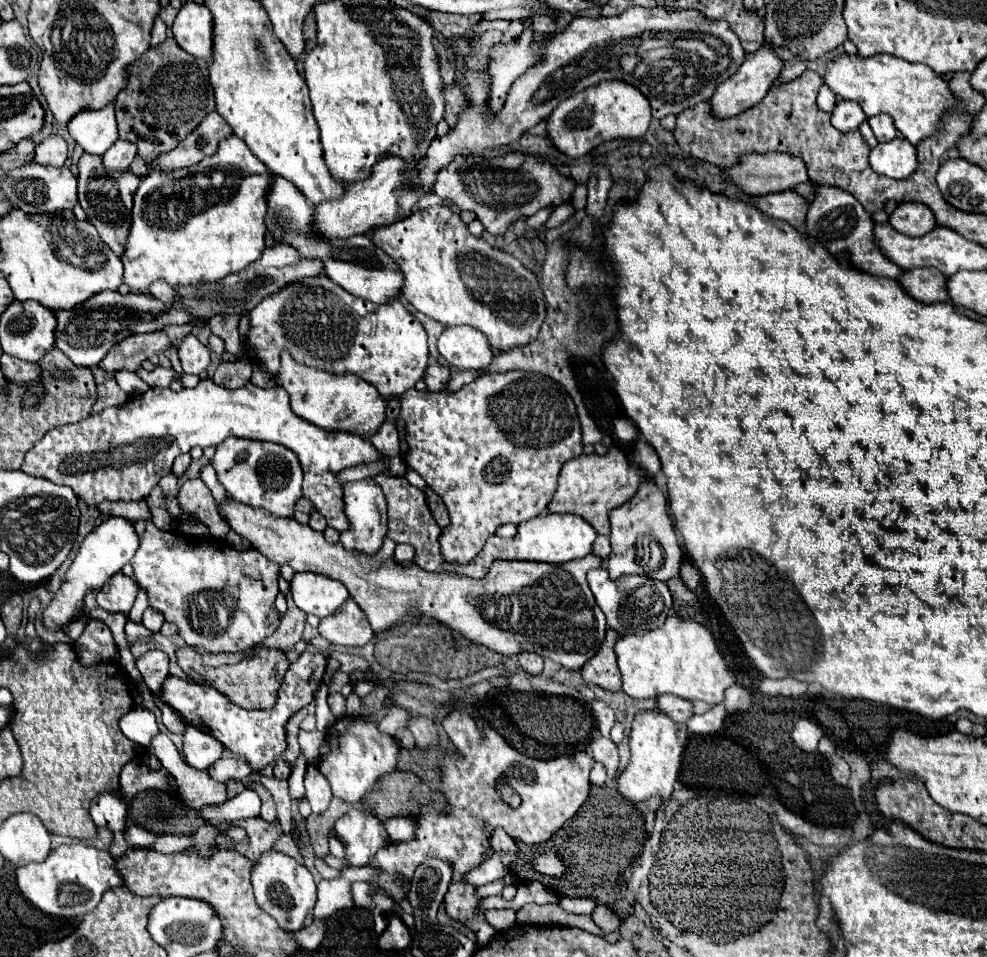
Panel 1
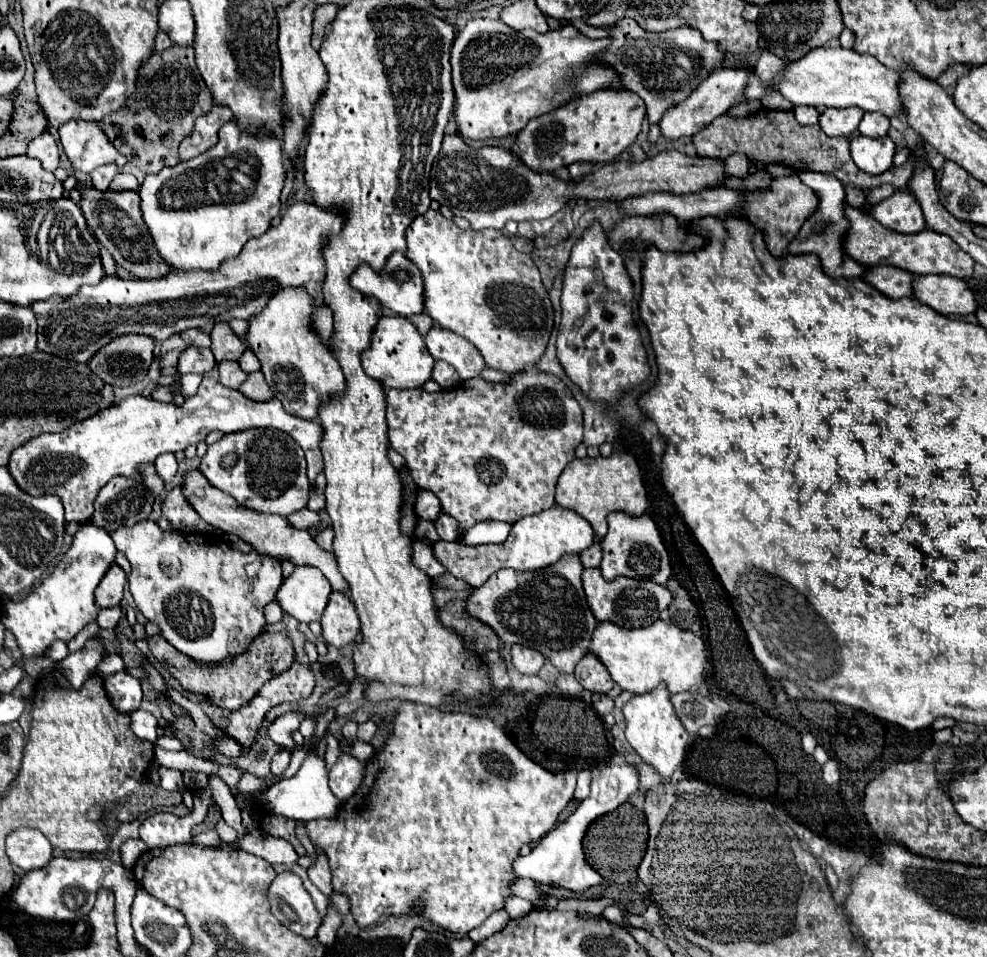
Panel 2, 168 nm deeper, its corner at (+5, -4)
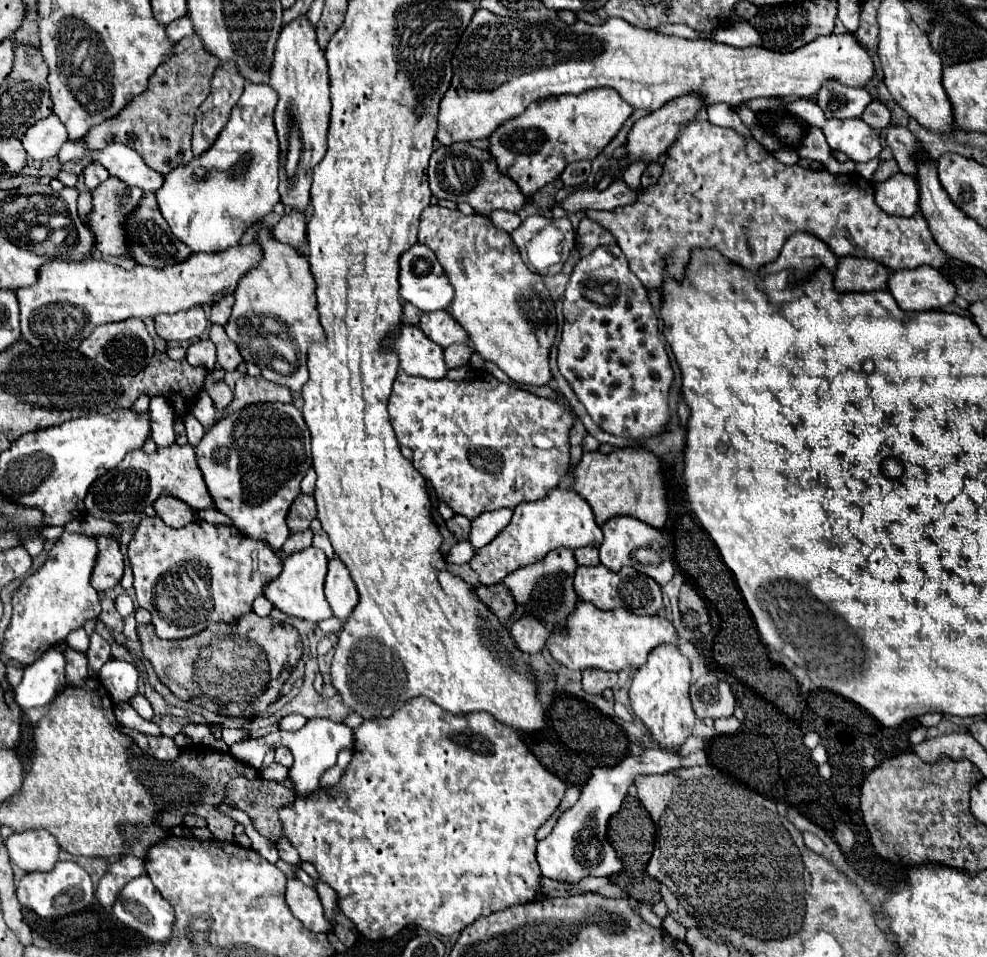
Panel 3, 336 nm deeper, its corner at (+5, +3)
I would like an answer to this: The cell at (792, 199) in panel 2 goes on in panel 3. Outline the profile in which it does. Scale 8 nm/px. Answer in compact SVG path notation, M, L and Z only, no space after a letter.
M690 121L690 125L684 127L684 131L680 133L680 137L676 139L676 143L670 147L668 151L668 159L664 163L664 173L662 177L658 179L656 185L650 185L642 191L642 197L638 197L638 201L634 201L634 205L626 205L626 207L618 207L618 209L612 209L610 213L606 211L588 211L586 215L590 215L594 221L602 223L618 241L618 247L622 249L622 253L626 255L628 259L628 265L630 265L630 271L642 281L642 285L648 289L648 291L654 291L654 289L660 289L664 285L666 279L674 279L674 281L684 281L686 277L686 269L688 269L688 263L690 263L690 253L692 249L700 247L700 249L716 249L724 255L724 259L728 259L730 263L742 267L742 269L748 269L748 271L758 271L762 265L774 261L778 257L778 253L782 251L782 245L786 243L786 239L790 235L794 235L796 231L806 231L814 237L818 237L820 241L824 241L830 251L836 255L836 257L844 257L844 255L852 255L852 257L864 257L864 259L872 259L872 261L878 261L882 265L886 265L890 271L894 269L916 269L920 265L930 265L934 269L940 269L948 257L942 253L942 249L938 249L938 245L934 243L932 235L930 235L930 229L928 229L928 223L926 219L918 213L914 217L898 217L898 215L888 215L886 211L882 211L876 203L874 203L874 189L872 185L858 173L846 173L846 175L832 175L828 171L818 171L818 169L802 169L798 165L784 165L780 163L764 145L760 145L754 137L744 137L740 133L736 133L734 129L726 129L726 127L718 127L718 125L712 125L710 121Z

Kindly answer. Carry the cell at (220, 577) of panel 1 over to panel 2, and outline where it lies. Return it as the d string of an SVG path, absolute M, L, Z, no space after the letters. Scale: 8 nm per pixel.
M140 520L134 526L122 526L114 534L114 544L130 560L130 592L138 610L154 624L160 626L162 636L182 654L192 660L214 664L240 652L246 652L258 634L266 628L264 606L276 598L282 584L280 560L260 556L256 552L244 554L222 540L214 540L208 534L194 532L164 532L152 520Z

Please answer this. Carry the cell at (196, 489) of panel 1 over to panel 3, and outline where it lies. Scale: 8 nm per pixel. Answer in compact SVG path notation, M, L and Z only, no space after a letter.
M162 495L154 503L154 511L168 527L184 527L190 521L194 521L194 517L196 517L196 513L194 513L194 509L190 509L190 505L186 505L184 501L180 501L176 497L170 497L170 495Z

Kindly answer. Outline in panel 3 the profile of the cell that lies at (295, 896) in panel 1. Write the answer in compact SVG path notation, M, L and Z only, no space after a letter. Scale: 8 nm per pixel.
M288 879L286 885L286 903L294 917L298 917L306 929L314 933L330 933L334 931L332 923L326 919L322 903L314 887L300 883L298 879Z

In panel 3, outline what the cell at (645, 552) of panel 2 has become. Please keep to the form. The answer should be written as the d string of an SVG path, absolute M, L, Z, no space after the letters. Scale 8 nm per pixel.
M614 517L602 527L604 541L600 547L600 563L610 571L620 571L624 565L638 569L652 577L658 585L666 585L674 577L674 563L672 563L672 545L670 541L656 531L654 527L634 519L634 517Z

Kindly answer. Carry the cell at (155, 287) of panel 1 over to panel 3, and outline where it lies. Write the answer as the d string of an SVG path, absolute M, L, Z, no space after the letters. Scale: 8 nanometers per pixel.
M146 193L144 199L140 201L140 207L130 215L130 221L126 223L126 237L130 241L132 247L132 257L136 259L136 263L142 265L152 265L156 269L164 269L176 263L186 261L186 257L192 255L192 251L188 249L188 245L182 245L174 233L170 231L170 227L166 225L158 203L156 203L156 195L154 193Z

